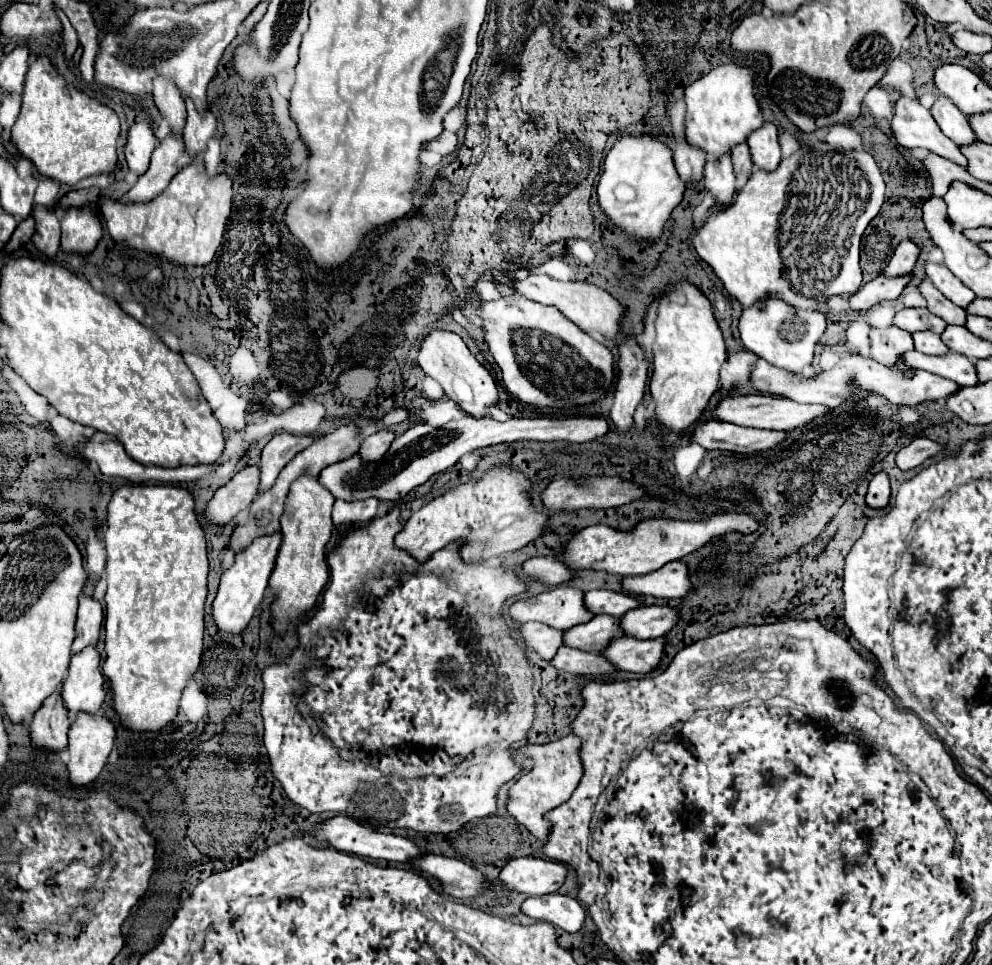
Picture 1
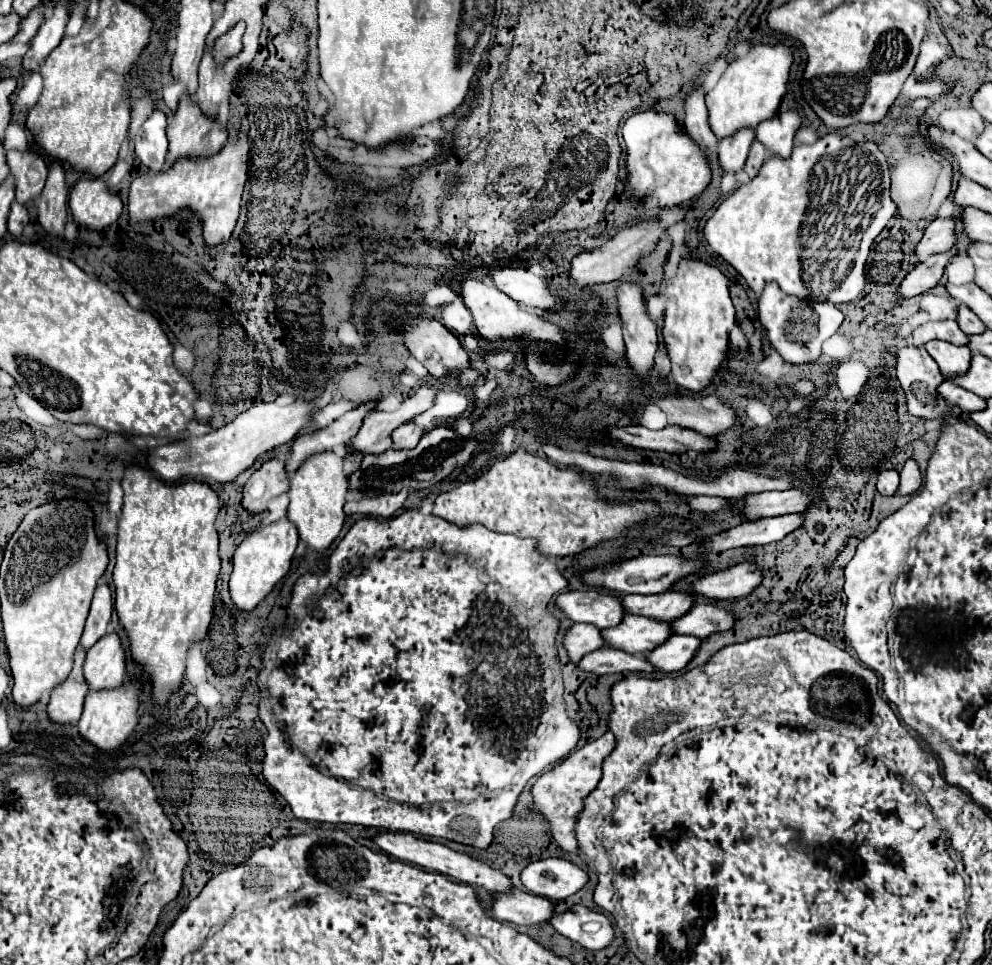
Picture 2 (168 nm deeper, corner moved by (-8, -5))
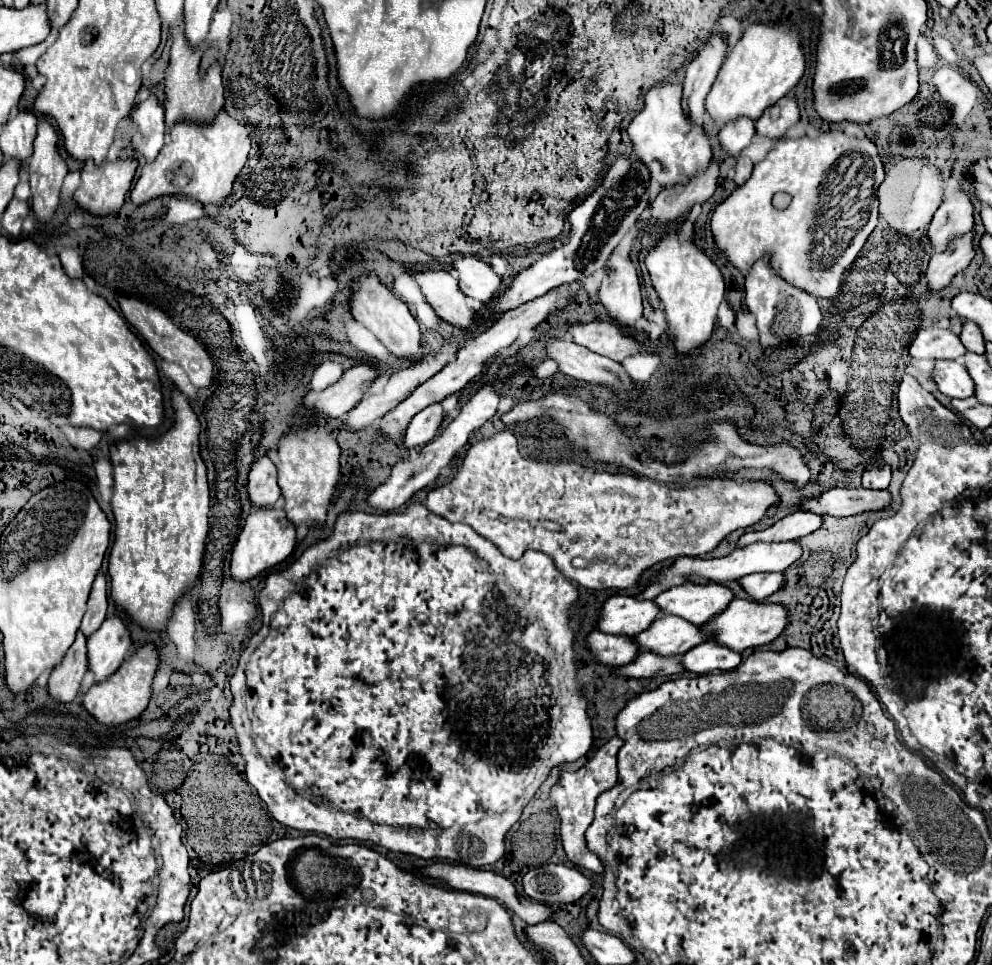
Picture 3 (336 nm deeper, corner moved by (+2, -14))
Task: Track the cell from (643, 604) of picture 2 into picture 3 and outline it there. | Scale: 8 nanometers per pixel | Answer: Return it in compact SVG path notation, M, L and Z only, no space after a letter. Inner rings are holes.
M683 583L677 587L671 587L663 591L655 603L661 607L663 613L683 617L689 623L703 625L711 615L719 615L727 603L731 603L733 591L725 585L707 583L707 585L695 585L695 583Z

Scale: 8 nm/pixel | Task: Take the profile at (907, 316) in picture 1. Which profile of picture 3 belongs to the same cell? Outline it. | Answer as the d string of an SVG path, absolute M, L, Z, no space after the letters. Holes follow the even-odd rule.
M925 327L909 347L911 357L917 359L959 359L965 355L965 347L959 333L941 327Z

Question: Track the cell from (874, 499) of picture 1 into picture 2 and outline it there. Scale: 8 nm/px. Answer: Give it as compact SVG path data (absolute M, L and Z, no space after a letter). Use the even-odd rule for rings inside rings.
M883 470L879 472L877 490L881 496L893 496L899 486L899 472L897 470Z

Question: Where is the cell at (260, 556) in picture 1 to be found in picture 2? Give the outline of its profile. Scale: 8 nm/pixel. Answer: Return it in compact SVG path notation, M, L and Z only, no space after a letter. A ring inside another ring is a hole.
M287 518L251 532L245 542L241 542L241 546L233 554L233 572L229 578L229 592L237 610L251 612L271 594L275 584L289 572L297 542L297 528Z

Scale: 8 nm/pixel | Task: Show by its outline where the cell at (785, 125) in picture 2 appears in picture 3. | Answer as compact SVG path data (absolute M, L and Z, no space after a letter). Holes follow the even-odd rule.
M783 97L775 107L769 107L755 123L757 133L779 139L799 121L799 103L795 97Z

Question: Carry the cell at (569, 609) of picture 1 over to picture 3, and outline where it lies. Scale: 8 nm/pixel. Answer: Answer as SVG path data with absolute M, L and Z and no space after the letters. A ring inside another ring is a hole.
M613 595L601 607L599 631L613 635L639 635L639 631L645 631L655 619L659 619L659 615L661 611L655 601Z

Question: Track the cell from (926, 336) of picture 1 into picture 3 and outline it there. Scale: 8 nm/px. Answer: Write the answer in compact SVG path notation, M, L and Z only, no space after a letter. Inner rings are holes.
M935 361L933 381L937 383L939 391L947 397L971 397L975 393L975 383L967 373L967 367L957 361Z

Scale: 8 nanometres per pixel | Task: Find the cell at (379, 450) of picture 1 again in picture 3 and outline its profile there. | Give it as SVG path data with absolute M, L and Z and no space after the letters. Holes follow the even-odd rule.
M435 403L431 407L425 407L423 411L419 411L405 433L405 447L421 447L425 443L429 443L435 435L437 429L441 427L445 419L445 411L441 407L441 403Z

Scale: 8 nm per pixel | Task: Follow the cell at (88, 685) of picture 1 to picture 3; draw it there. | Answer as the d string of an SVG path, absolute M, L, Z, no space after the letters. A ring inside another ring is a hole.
M109 615L103 625L89 635L89 669L95 673L95 681L105 681L119 669L131 643L129 627L117 615Z

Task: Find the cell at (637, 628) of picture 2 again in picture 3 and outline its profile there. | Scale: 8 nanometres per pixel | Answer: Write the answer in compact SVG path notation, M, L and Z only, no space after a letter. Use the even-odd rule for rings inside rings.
M661 615L647 631L639 633L635 641L641 649L659 653L659 655L683 655L691 647L709 641L711 633L703 629L703 625L691 625L685 619L673 615Z

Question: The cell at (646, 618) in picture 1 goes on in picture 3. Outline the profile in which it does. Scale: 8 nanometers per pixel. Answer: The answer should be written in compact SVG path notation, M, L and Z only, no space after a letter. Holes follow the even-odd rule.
M733 599L731 605L717 617L713 617L709 623L705 623L705 629L709 633L715 633L713 641L719 641L735 651L743 651L747 647L761 647L777 639L785 627L789 625L787 621L787 607L775 605L775 603L761 603L753 599Z

